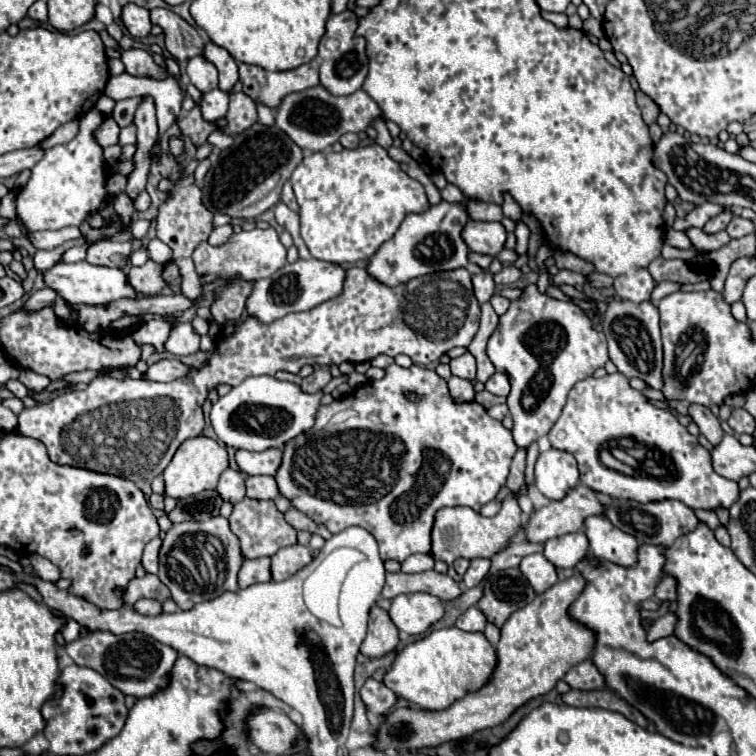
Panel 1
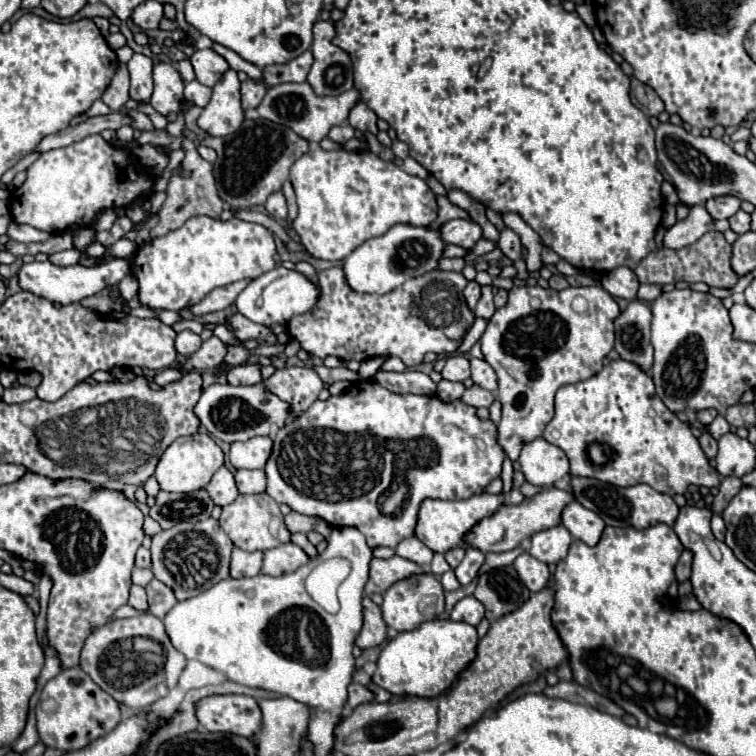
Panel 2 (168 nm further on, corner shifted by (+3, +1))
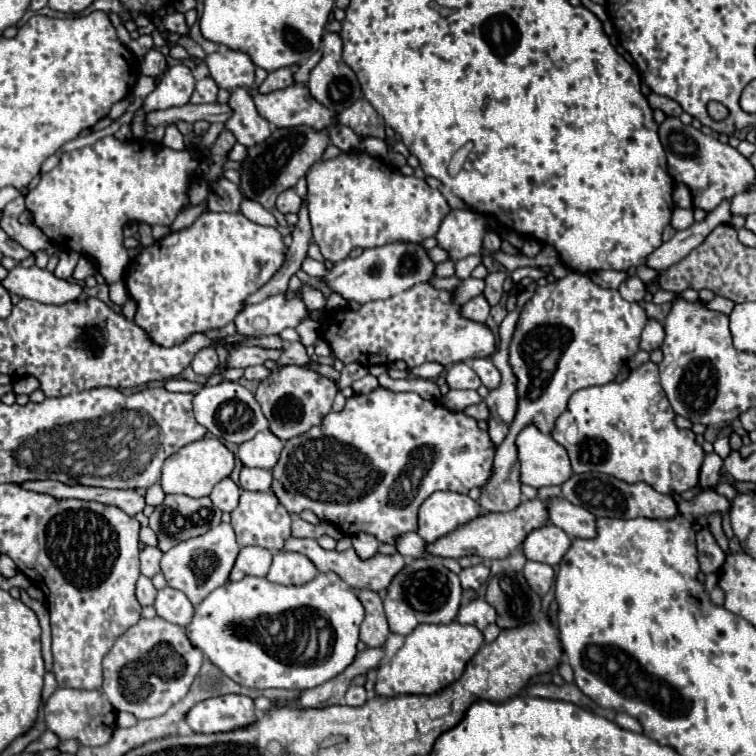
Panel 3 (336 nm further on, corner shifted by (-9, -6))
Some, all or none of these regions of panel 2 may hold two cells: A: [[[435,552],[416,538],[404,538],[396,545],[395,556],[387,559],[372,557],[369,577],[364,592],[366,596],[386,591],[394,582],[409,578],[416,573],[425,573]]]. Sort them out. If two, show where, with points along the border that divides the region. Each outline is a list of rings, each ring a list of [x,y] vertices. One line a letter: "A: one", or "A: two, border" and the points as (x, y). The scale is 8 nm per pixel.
A: two, border (395, 555), (405, 557), (417, 563), (425, 570)

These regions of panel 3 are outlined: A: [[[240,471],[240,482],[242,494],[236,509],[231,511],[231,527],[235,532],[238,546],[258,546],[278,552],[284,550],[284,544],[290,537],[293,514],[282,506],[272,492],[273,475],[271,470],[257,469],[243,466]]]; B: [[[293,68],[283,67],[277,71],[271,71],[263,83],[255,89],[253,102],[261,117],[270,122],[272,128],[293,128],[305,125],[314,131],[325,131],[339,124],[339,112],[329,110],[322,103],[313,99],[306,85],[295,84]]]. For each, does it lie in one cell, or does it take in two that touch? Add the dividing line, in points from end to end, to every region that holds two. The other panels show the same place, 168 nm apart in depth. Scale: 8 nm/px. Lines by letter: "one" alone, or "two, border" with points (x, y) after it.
A: two, border (242, 490), (256, 491), (270, 491)
B: two, border (294, 84), (265, 94), (255, 91)

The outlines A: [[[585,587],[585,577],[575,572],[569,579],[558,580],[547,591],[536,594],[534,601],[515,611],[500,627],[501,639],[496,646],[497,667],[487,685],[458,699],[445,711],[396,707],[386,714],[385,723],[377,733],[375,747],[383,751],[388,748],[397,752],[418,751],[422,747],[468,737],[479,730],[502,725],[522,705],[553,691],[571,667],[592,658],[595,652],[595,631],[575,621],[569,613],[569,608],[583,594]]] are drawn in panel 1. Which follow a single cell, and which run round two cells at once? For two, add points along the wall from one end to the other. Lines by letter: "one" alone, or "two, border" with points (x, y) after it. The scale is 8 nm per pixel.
A: one

